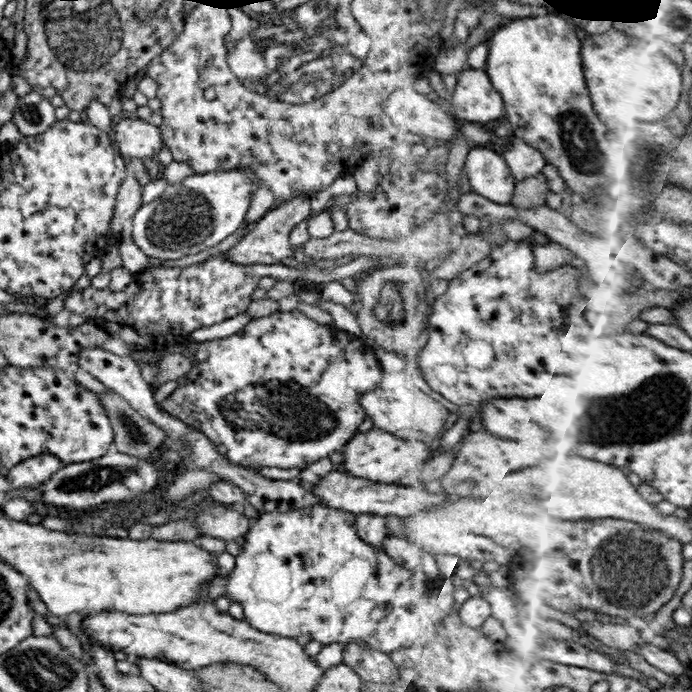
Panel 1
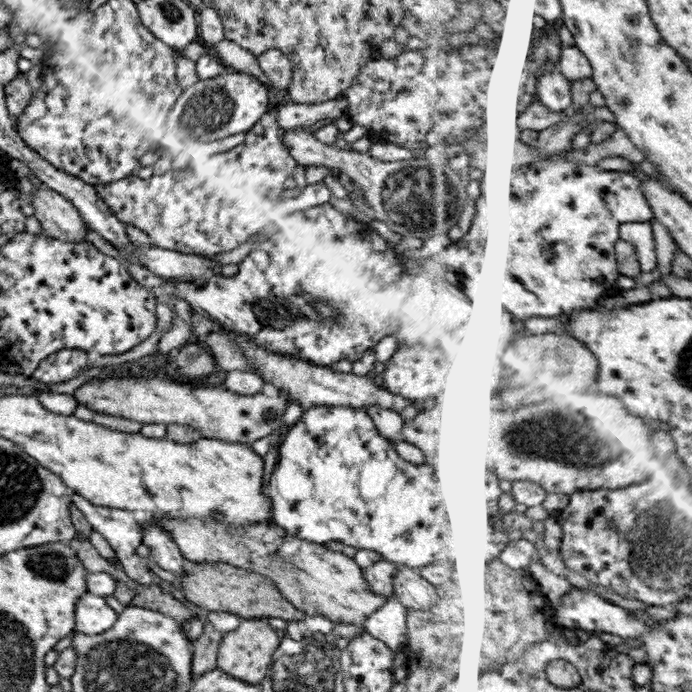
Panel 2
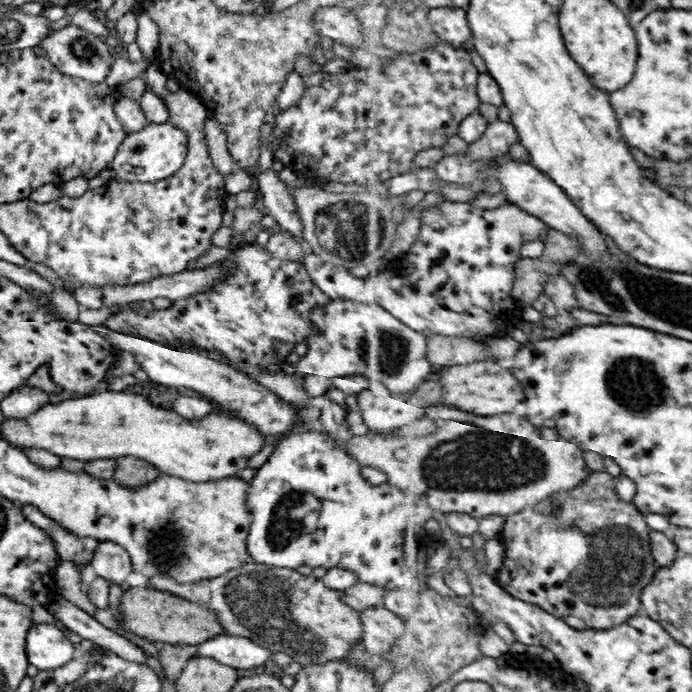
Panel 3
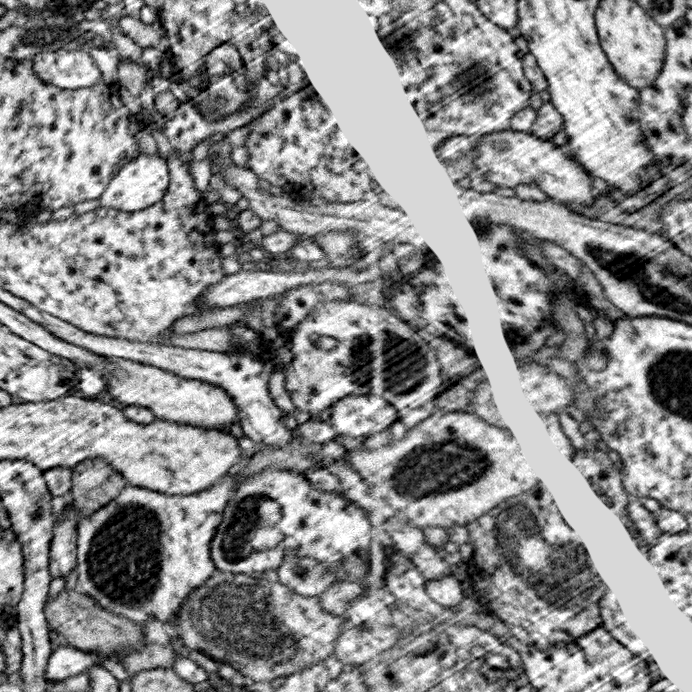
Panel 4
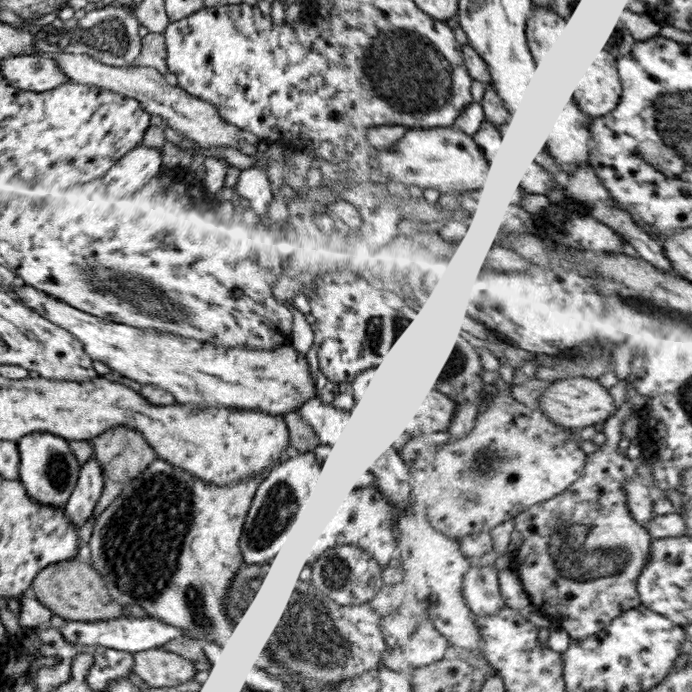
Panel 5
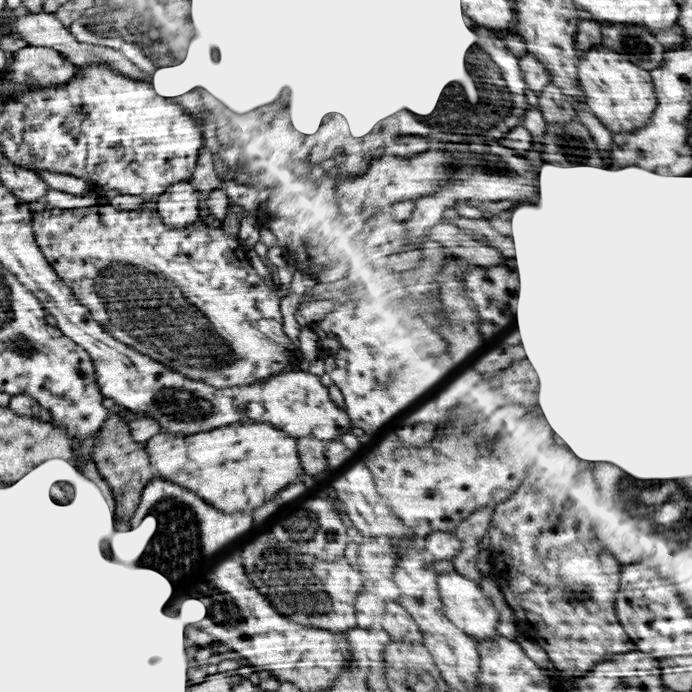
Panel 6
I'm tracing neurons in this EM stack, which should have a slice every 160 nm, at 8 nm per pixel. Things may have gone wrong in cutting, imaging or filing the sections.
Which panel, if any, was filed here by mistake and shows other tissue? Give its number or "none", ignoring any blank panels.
none

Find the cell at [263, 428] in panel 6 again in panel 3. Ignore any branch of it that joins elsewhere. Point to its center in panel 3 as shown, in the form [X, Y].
[111, 425]

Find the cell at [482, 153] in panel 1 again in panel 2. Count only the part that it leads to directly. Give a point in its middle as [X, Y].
[555, 90]

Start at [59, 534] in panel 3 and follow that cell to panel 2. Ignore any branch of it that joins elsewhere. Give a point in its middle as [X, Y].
[118, 527]

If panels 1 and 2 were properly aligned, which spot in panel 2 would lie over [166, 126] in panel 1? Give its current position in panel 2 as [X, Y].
[208, 9]

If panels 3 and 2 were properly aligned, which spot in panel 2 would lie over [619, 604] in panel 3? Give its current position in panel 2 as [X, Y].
[676, 587]

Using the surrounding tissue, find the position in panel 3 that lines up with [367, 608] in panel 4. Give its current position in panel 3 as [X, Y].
[402, 602]

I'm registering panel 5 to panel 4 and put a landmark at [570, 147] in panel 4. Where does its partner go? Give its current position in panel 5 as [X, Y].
[541, 169]

